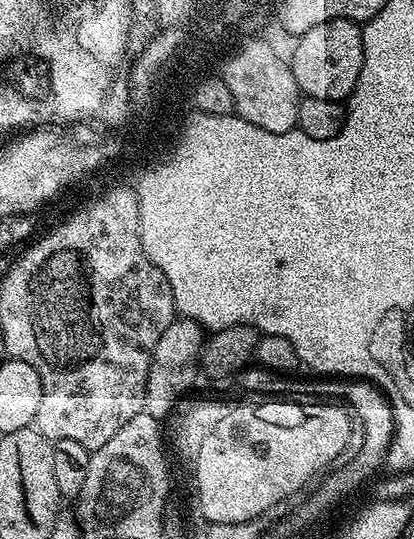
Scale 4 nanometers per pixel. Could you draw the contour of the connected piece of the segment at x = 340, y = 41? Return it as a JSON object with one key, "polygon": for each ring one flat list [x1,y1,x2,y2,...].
{"polygon":[[331,17,305,31,289,56,293,79,303,97,346,102,355,89,363,66,363,30,354,21]]}

